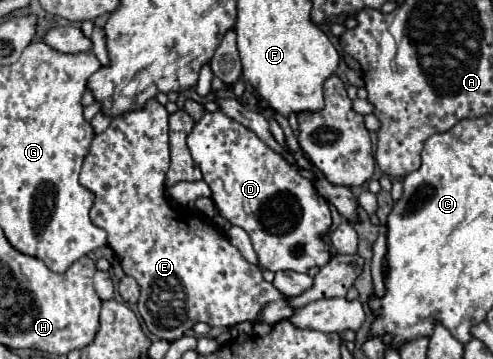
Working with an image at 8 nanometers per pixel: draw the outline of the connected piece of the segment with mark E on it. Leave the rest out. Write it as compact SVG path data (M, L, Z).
M151 98L141 110L119 114L111 120L105 132L95 134L79 174L79 182L95 194L95 204L91 208L93 224L107 232L107 242L119 256L123 272L133 276L141 286L139 314L145 320L145 326L157 338L173 342L197 322L217 328L231 328L237 322L253 322L253 318L261 314L261 306L265 306L265 314L261 314L261 322L265 324L289 318L289 314L293 314L293 306L285 306L287 296L263 280L261 268L257 264L249 264L229 242L225 232L221 232L211 220L197 216L197 212L179 210L169 202L165 192L167 168L163 168L169 166L167 120L169 112L155 98Z

